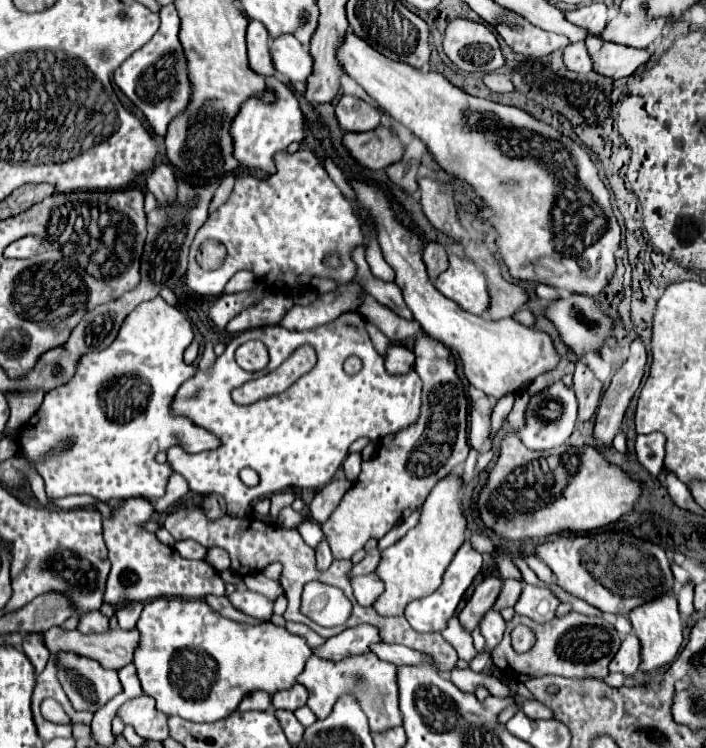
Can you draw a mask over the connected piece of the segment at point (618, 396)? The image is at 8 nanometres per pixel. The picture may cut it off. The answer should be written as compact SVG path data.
M635 338L625 366L617 368L617 372L613 374L613 380L609 388L603 392L603 400L595 416L593 438L597 440L599 448L611 448L613 438L621 432L625 410L641 384L645 364L647 364L645 344L641 342L641 338Z

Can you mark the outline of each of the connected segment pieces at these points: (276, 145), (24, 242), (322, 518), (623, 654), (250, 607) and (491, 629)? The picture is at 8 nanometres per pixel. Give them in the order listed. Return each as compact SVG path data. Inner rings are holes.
M267 78L267 88L275 92L277 100L267 104L259 98L249 98L237 118L231 124L231 134L235 140L235 158L243 168L261 168L269 174L275 172L275 154L285 150L291 142L301 142L305 138L305 120L301 118L301 108L291 88L281 84L277 78Z
M25 236L25 238L19 238L19 240L11 242L11 244L5 248L3 256L7 256L7 258L31 258L31 256L37 254L39 244L41 244L41 242L39 242L35 236Z
M333 480L327 486L323 486L317 496L311 502L311 516L315 522L323 524L329 520L329 516L333 514L333 510L339 506L343 494L351 488L349 480Z
M629 634L619 652L615 654L615 658L611 660L609 664L609 670L611 672L621 672L623 676L633 676L637 672L637 666L639 666L639 640L635 634Z
M237 588L229 600L233 606L249 616L255 616L259 620L269 620L273 614L273 600L265 600L265 596L259 596L257 592L251 592L247 588Z
M489 610L489 612L483 616L483 620L481 620L481 624L479 624L479 630L481 630L481 636L485 638L485 648L487 648L487 650L493 650L493 648L501 642L501 638L503 638L505 620L501 618L499 612Z

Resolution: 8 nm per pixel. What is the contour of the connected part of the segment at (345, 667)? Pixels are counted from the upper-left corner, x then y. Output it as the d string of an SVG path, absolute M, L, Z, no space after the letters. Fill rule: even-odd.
M373 652L361 654L361 656L349 656L341 662L323 660L317 656L311 656L297 678L299 684L303 684L309 690L307 706L317 716L317 720L323 720L335 706L335 700L343 694L355 696L359 700L359 706L363 708L371 732L387 732L395 726L401 726L401 712L399 712L399 690L395 684L397 666L391 662L379 660L379 656L373 656Z

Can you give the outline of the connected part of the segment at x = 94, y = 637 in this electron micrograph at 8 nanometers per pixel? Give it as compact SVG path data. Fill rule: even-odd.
M49 628L43 632L43 644L47 646L47 650L51 654L59 654L59 652L75 652L79 656L87 656L97 660L103 668L113 668L119 670L127 664L133 662L133 652L139 644L139 632L137 630L111 630L105 634L81 634L79 630L65 630L65 628Z

